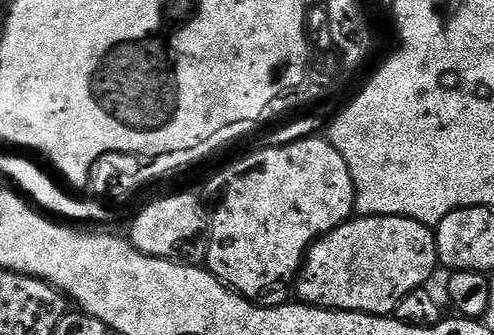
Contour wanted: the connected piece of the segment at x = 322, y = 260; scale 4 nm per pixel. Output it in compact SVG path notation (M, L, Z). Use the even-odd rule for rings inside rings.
M354 216L349 221L344 222L341 226L337 226L330 234L322 234L312 246L309 247L308 254L305 255L305 262L301 266L301 272L297 276L295 283L295 294L297 294L302 303L307 306L318 306L320 310L346 310L352 314L376 314L378 316L396 315L399 304L403 300L403 296L407 296L411 292L422 289L426 285L425 282L433 273L439 270L437 261L437 236L430 227L422 224L419 220L411 220L403 216Z

